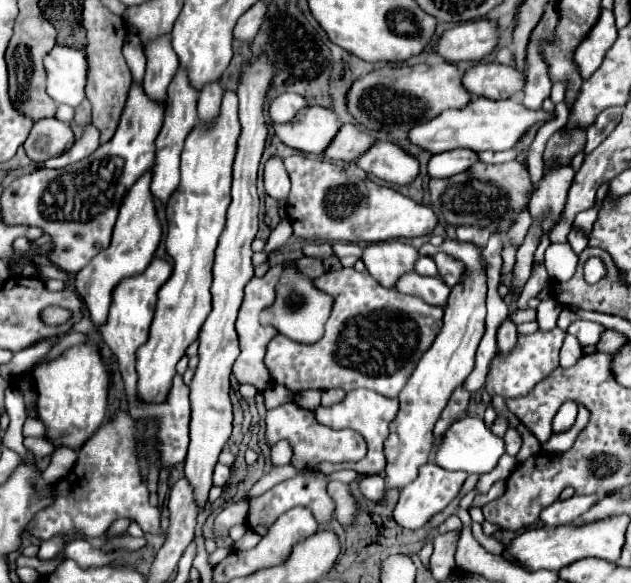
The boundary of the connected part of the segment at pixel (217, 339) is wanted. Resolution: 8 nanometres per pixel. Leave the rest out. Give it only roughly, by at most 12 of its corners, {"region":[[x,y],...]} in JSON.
{"region":[[275,62],[241,68],[233,202],[191,382],[185,478],[199,508],[231,436],[235,320],[253,278]]}

